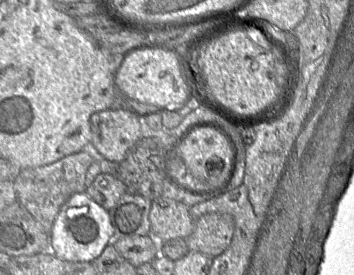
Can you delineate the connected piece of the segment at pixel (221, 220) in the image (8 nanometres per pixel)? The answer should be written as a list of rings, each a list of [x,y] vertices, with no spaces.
[[[207,213],[195,219],[194,229],[186,238],[189,251],[216,257],[229,246],[234,219],[227,213]]]

